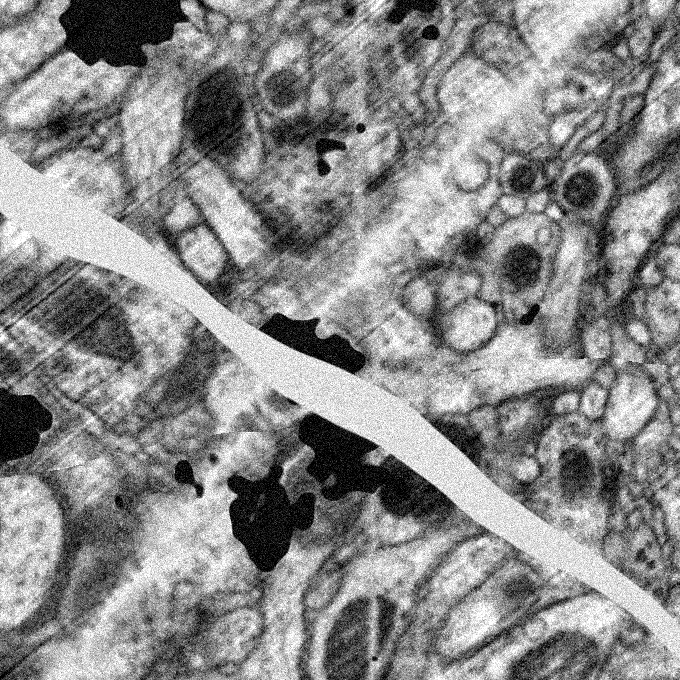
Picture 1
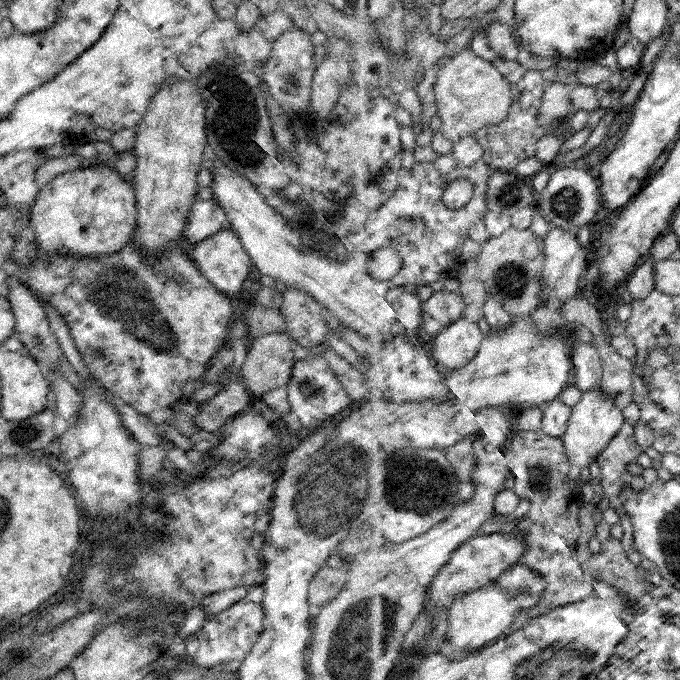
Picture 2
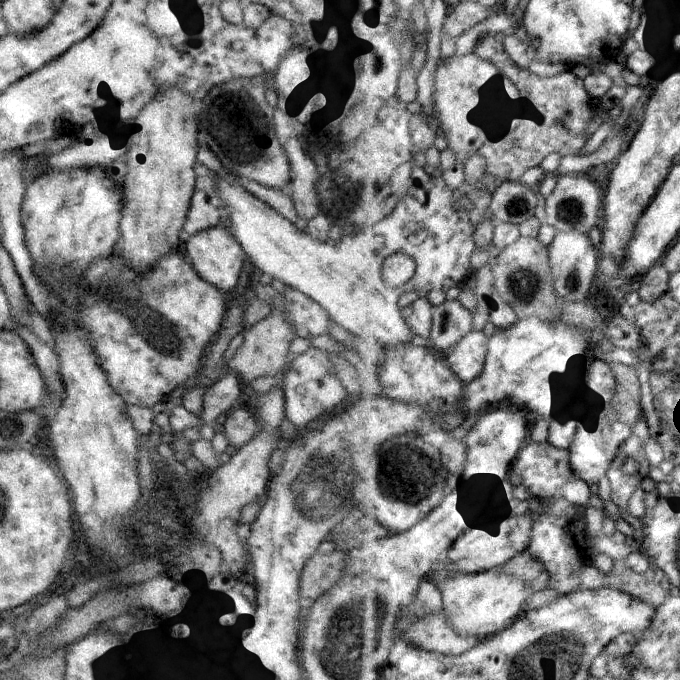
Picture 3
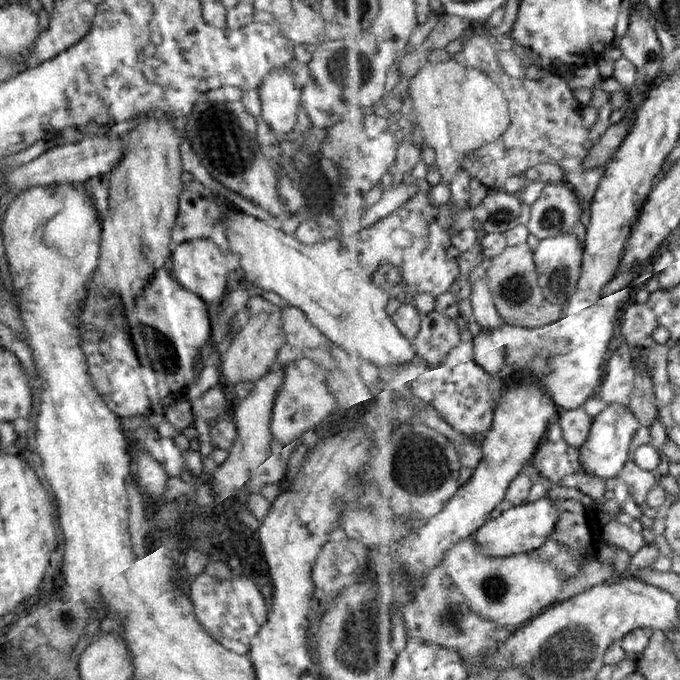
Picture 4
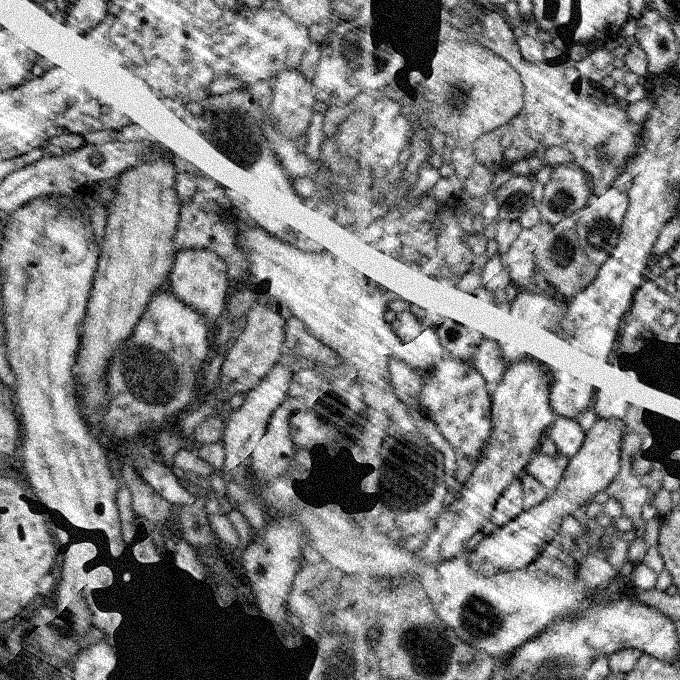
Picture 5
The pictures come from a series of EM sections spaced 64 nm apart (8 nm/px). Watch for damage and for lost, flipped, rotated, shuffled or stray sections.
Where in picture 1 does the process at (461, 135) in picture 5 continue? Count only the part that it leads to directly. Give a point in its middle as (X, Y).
(475, 95)

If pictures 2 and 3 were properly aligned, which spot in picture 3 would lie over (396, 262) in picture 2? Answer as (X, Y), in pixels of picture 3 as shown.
(403, 271)

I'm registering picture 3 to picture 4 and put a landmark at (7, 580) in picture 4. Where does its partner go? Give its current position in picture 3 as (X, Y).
(22, 572)

